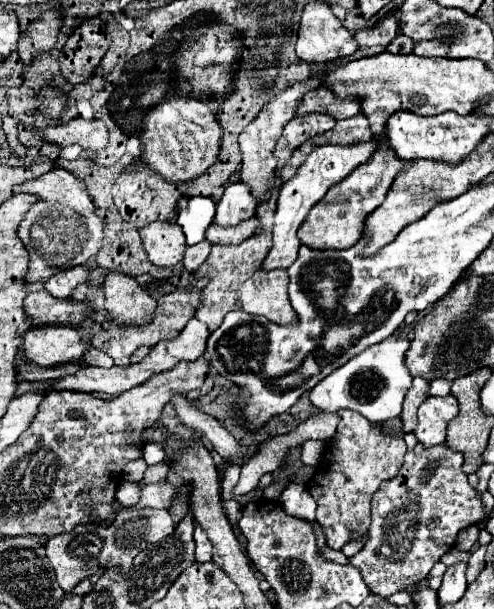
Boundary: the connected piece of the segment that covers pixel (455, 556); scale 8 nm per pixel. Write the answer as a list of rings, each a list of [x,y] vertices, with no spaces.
[[[453,547],[450,551],[444,554],[444,556],[442,556],[440,561],[444,563],[446,566],[451,566],[452,564],[458,562],[467,563],[469,557],[470,557],[469,552],[462,552]]]

